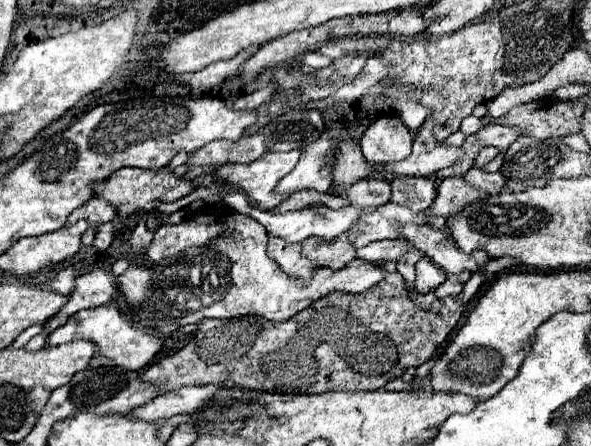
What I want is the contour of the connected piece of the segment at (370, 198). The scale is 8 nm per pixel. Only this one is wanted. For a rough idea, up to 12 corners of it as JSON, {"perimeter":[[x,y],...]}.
{"perimeter":[[383,178],[359,180],[341,196],[351,204],[379,206],[391,198]]}

